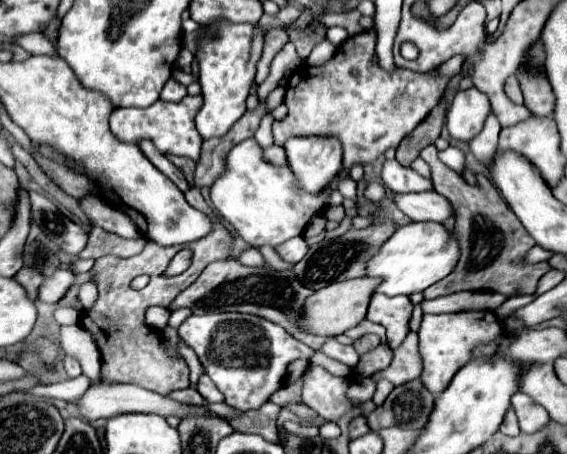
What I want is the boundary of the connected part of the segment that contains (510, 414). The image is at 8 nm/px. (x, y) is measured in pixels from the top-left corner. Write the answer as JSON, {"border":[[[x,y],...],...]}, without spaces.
{"border":[[[509,407],[509,411],[505,413],[505,419],[503,419],[503,423],[501,423],[499,431],[501,431],[501,433],[505,433],[505,435],[517,435],[517,433],[519,433],[517,417],[515,417],[515,411],[513,411],[511,407]]]}

